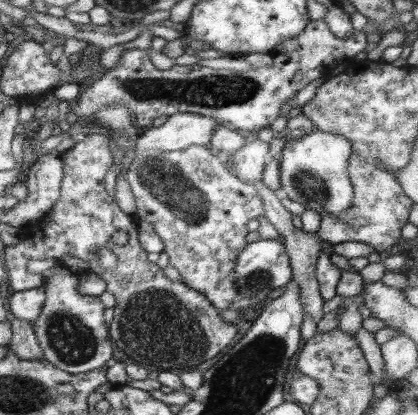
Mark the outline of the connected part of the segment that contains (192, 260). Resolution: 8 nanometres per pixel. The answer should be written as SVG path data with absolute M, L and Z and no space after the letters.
M189 146L185 150L136 151L124 178L129 182L135 197L133 216L153 225L155 233L164 243L169 265L180 274L180 282L201 292L219 311L229 309L240 298L234 286L234 269L237 257L247 246L247 223L263 215L265 208L259 189L233 175L221 156L211 154L205 146Z

